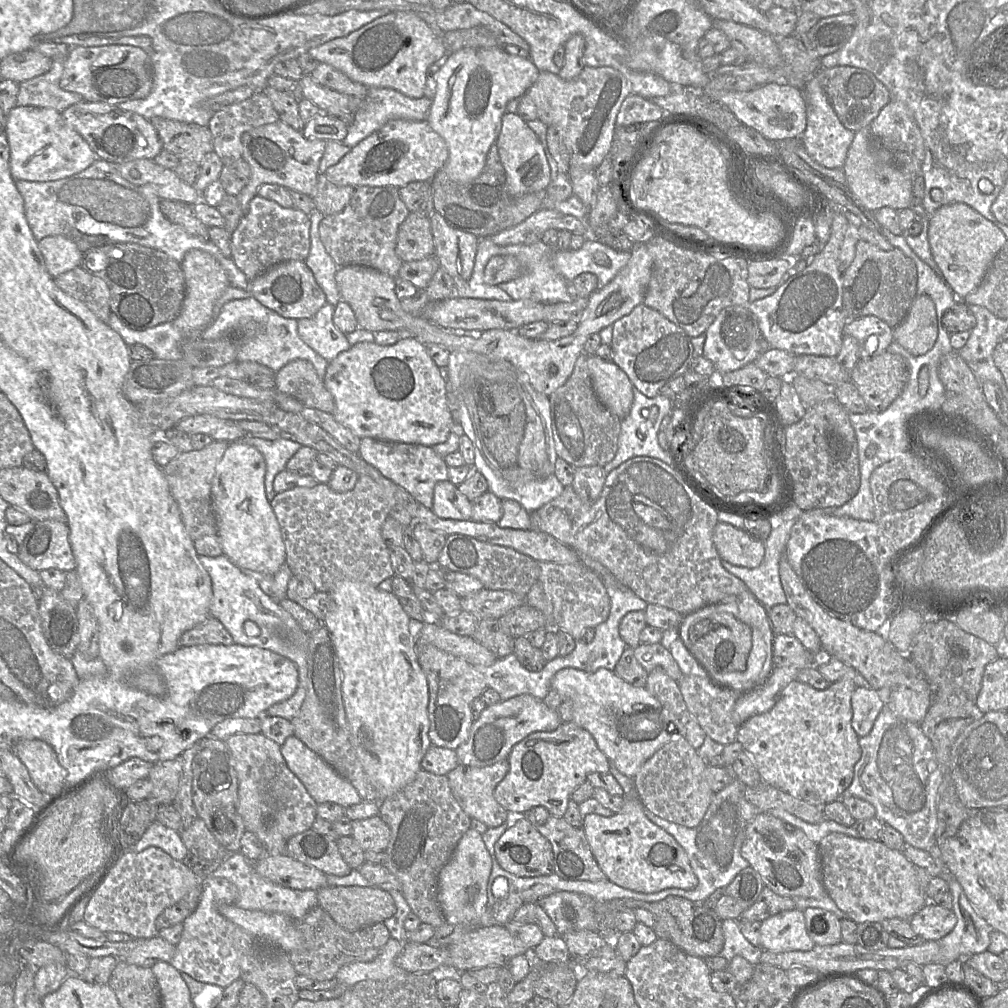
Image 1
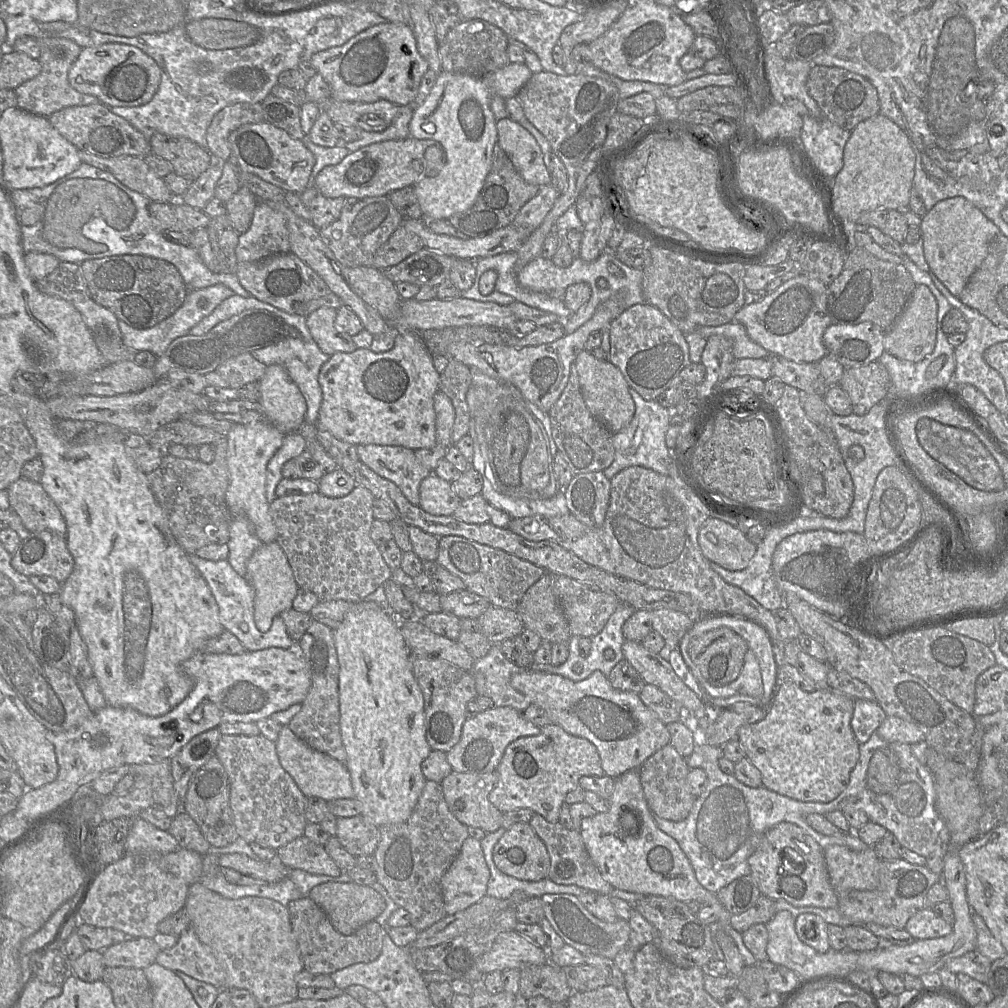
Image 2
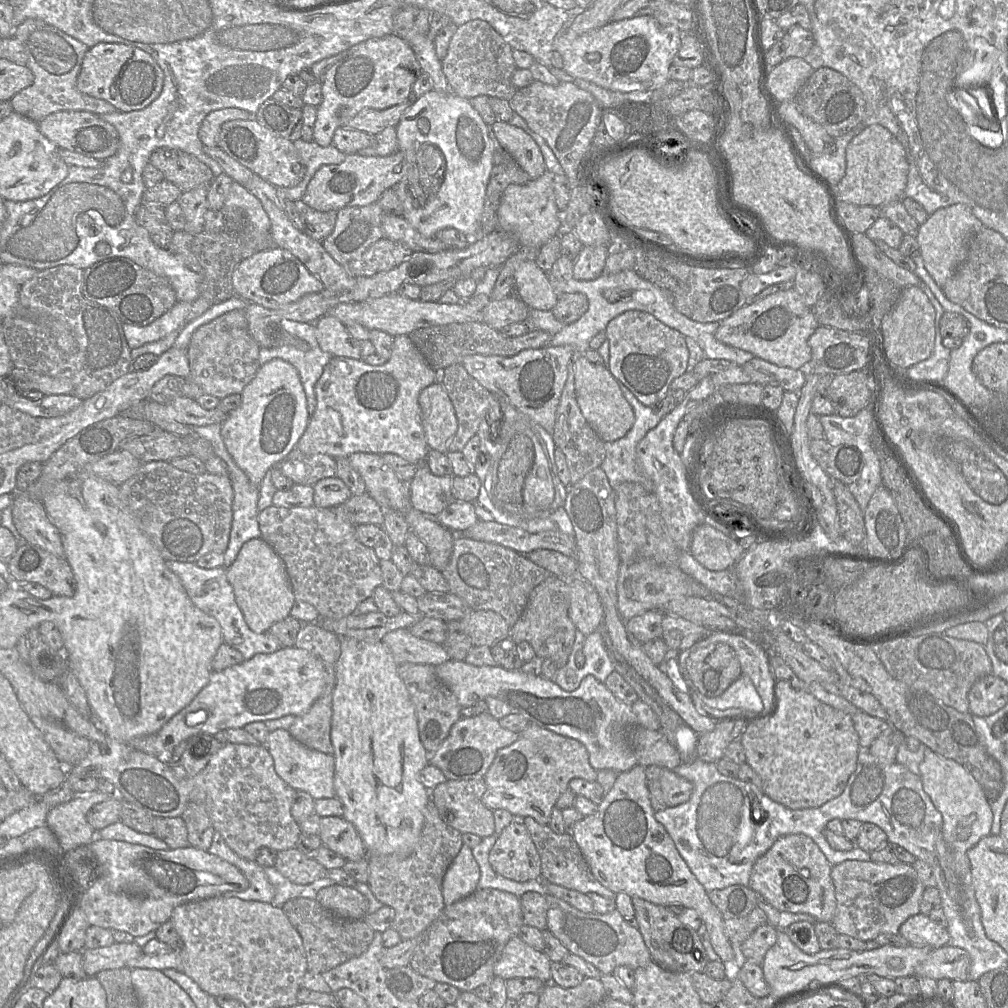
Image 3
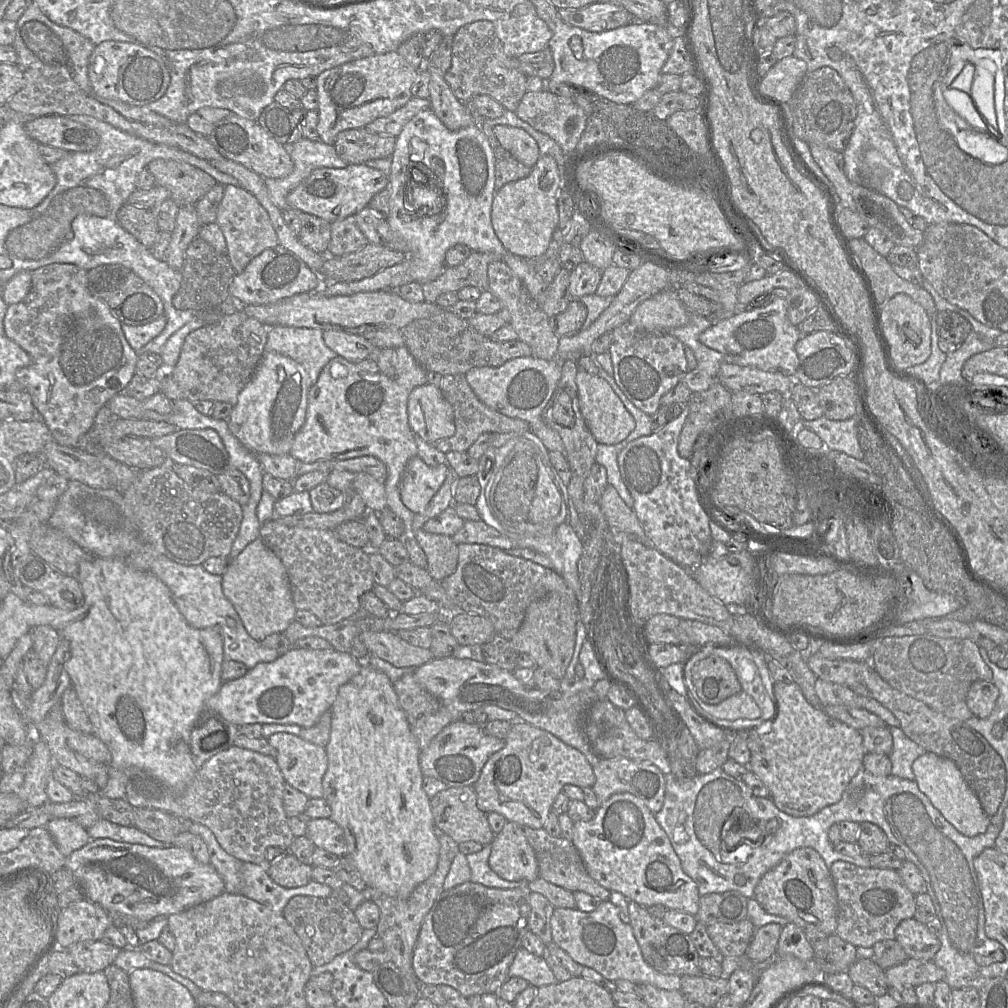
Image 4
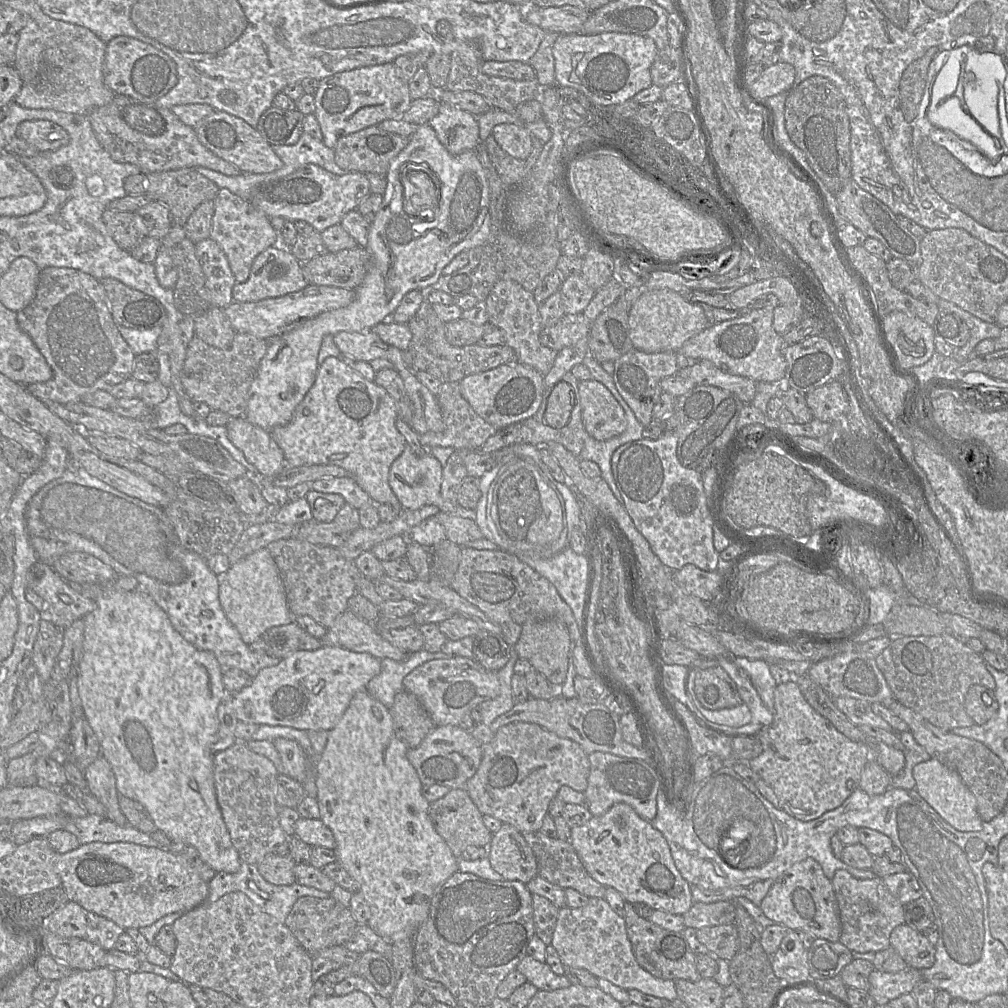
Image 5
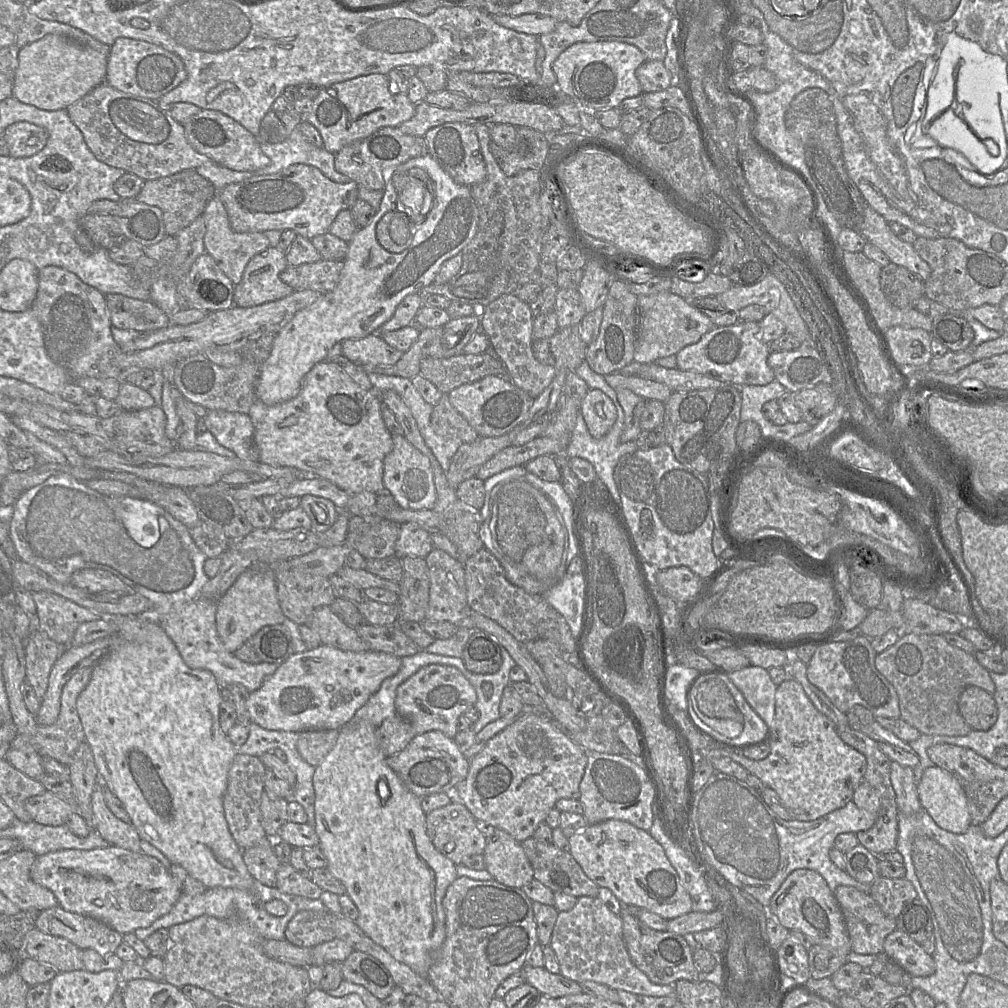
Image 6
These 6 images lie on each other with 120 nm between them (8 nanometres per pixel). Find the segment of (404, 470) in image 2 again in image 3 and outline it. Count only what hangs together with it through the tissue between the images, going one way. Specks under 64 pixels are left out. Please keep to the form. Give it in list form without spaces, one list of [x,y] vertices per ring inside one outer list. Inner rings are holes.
[[[354,453],[348,457],[350,465],[363,478],[366,493],[385,511],[405,514],[414,509],[410,502],[410,481],[401,481],[383,457],[376,453]]]

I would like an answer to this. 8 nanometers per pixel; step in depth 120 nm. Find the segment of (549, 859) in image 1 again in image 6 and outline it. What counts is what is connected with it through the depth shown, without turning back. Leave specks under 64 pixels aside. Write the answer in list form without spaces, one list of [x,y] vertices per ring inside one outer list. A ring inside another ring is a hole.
[[[501,829],[487,837],[483,856],[487,871],[501,884],[522,888],[534,879],[521,843]]]

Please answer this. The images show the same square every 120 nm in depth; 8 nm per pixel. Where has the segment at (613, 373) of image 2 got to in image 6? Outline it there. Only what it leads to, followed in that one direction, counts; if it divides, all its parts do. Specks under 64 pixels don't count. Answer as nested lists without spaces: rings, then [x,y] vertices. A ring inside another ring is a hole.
[[[599,389],[588,390],[580,402],[580,411],[589,433],[594,438],[606,435],[617,418],[613,401]]]

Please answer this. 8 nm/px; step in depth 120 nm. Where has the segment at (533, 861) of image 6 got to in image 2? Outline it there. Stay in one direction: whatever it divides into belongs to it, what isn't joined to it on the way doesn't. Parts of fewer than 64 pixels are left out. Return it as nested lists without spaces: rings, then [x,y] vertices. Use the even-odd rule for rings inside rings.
[[[536,813],[529,824],[545,843],[549,853],[550,868],[547,878],[557,884],[576,885],[599,894],[610,894],[614,887],[602,877],[598,868],[593,863],[586,850],[580,831],[568,830],[559,822],[548,822],[543,816]]]

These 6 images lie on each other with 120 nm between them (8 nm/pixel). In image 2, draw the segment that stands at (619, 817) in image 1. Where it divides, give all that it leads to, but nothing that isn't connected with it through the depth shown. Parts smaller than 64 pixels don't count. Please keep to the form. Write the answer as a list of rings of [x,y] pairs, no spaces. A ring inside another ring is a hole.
[[[640,768],[632,769],[615,779],[609,810],[583,818],[580,833],[586,850],[602,877],[614,888],[644,895],[673,897],[679,901],[697,901],[704,906],[719,903],[715,893],[705,889],[696,879],[693,867],[678,843],[656,825],[644,796]]]

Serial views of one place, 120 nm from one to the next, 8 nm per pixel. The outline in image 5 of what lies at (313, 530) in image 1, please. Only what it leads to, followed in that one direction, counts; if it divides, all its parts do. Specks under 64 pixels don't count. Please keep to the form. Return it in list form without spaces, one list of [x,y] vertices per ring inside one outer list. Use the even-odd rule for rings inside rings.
[[[297,538],[281,539],[268,545],[279,570],[290,612],[295,617],[309,616],[315,622],[328,629],[334,620],[343,612],[347,611],[349,598],[356,594],[356,583],[360,571],[356,567],[355,561],[345,558],[337,548],[330,546],[318,546]]]

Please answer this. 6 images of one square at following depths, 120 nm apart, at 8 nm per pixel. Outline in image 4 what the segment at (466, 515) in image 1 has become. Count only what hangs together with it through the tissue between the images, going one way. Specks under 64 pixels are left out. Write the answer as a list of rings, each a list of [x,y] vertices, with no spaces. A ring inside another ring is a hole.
[[[418,456],[411,458],[400,483],[403,504],[414,514],[423,512],[446,480],[447,472],[447,464],[431,467]]]

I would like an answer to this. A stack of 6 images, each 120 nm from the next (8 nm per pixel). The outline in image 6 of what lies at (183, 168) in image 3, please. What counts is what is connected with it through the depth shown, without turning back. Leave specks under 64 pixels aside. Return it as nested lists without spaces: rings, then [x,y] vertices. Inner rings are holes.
[[[188,169],[145,181],[141,191],[133,200],[160,208],[163,212],[166,235],[175,236],[203,214],[216,192],[216,188],[209,180],[199,175],[195,169]]]

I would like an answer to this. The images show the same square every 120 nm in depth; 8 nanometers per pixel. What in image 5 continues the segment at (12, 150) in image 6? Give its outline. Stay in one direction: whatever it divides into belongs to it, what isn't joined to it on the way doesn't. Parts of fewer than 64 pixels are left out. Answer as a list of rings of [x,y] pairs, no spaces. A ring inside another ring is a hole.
[[[49,120],[23,121],[17,127],[16,136],[39,152],[56,150],[70,141],[67,131]]]

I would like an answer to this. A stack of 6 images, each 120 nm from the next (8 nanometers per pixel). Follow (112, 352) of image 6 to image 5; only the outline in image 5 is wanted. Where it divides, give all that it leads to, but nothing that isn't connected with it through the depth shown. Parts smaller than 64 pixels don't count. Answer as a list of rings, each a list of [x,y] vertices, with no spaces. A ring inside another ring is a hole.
[[[66,267],[41,269],[33,300],[27,307],[16,313],[19,327],[32,339],[53,372],[50,380],[25,386],[27,391],[37,399],[61,404],[78,402],[87,393],[97,390],[106,391],[131,377],[135,354],[119,333],[101,282],[93,276]]]

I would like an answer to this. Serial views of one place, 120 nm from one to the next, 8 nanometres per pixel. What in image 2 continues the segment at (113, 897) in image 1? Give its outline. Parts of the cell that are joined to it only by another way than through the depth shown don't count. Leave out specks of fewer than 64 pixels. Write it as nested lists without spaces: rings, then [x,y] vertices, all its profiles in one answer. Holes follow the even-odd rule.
[[[125,854],[118,861],[103,867],[78,912],[79,920],[91,926],[122,931],[132,938],[153,939],[158,924],[183,909],[189,887],[184,880],[162,871],[150,856]]]

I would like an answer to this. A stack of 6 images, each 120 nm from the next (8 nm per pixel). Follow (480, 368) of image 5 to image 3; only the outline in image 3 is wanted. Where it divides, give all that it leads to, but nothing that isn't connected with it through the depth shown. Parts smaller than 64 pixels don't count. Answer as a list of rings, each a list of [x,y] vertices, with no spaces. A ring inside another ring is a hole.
[[[483,322],[451,323],[419,328],[408,336],[433,369],[445,369],[453,364],[462,364],[465,357],[476,354],[514,356],[523,350],[543,348],[550,344],[552,338],[548,332],[540,329],[531,329],[524,335],[510,337]]]

